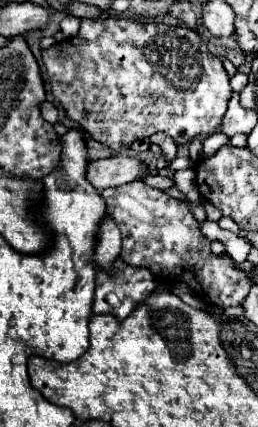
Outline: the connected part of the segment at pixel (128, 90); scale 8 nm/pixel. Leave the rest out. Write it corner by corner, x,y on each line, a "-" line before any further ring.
82,19
82,27
80,27
80,33
74,37
74,39
64,39
48,49
42,49
42,61
46,65
46,73
50,77
50,85
52,85
52,93
56,97
56,101
62,105
62,109
66,111
66,117
76,121
90,139
94,141
100,141
102,145
110,147
112,151
116,153
126,153
130,149
130,143
136,141
136,139
144,139
144,137
150,137
158,131
170,135
176,145
184,145
200,135
212,135
218,131
220,123
222,123
222,117
228,109
228,101
232,97
232,89
230,89
230,77
226,73
226,69
222,67
220,59
214,57
204,41
200,39
198,33
194,31
184,31
184,27
172,27
172,25
164,25
164,23
138,23
138,21
132,21
132,19

